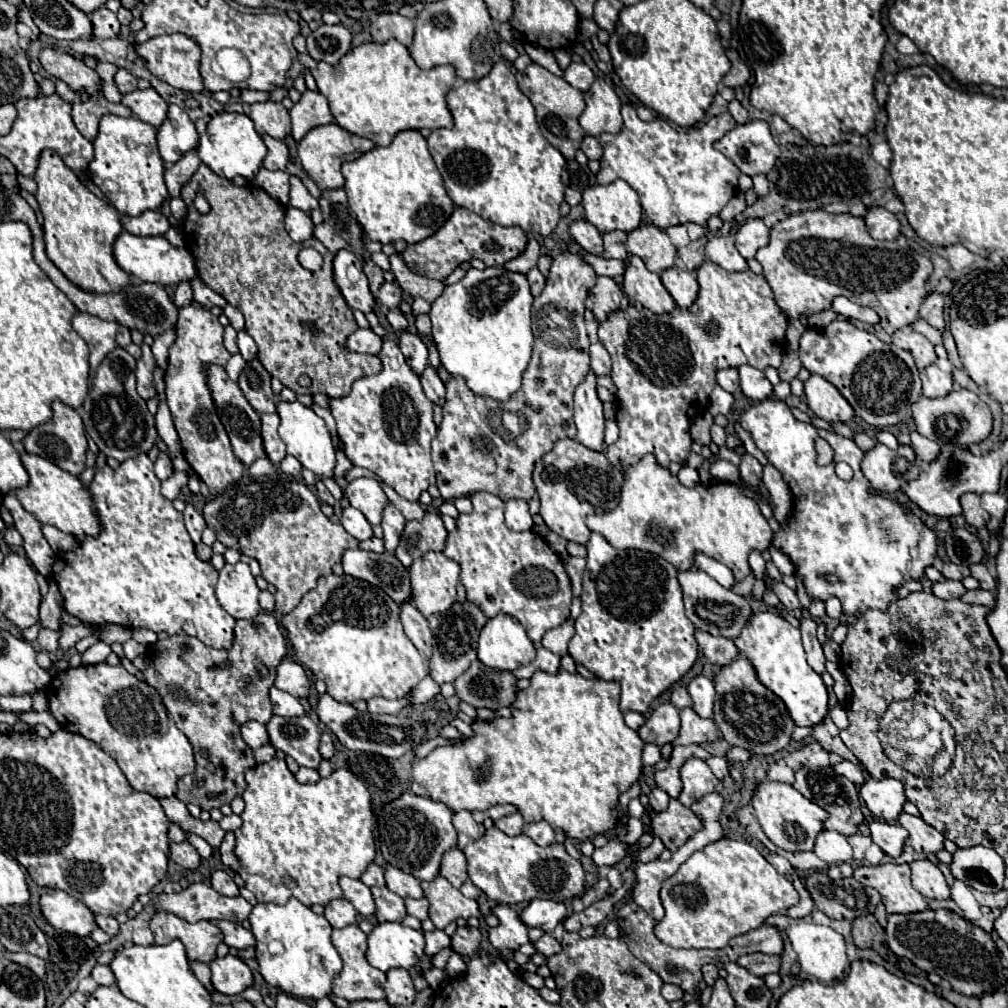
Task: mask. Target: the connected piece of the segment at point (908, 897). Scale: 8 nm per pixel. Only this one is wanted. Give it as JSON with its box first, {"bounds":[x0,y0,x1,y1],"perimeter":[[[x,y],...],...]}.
{"bounds":[854,864,926,914],"perimeter":[[[880,864],[880,866],[860,866],[854,870],[854,878],[878,890],[882,904],[888,914],[910,914],[926,910],[924,896],[910,884],[908,864]]]}

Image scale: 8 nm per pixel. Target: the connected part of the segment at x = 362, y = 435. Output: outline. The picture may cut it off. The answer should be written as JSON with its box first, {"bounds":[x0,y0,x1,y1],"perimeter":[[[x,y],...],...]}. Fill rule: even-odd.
{"bounds":[330,340,436,502],"perimeter":[[[384,340],[380,350],[384,370],[376,376],[362,378],[344,398],[330,400],[330,412],[338,424],[342,450],[354,466],[368,468],[384,484],[394,488],[402,498],[418,502],[420,492],[436,484],[436,472],[430,456],[430,442],[436,436],[432,402],[420,386],[418,374],[406,364],[400,346]]]}

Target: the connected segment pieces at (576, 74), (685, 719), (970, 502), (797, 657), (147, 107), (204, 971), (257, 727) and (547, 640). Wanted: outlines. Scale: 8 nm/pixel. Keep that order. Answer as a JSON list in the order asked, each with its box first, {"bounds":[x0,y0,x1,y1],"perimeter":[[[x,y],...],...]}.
[{"bounds":[564,62,594,90],"perimeter":[[[572,62],[566,70],[564,70],[564,80],[568,82],[568,84],[572,84],[574,88],[578,88],[578,90],[588,90],[590,88],[590,84],[594,82],[594,72],[586,66],[586,64],[582,64],[582,62]]]},{"bounds":[672,708,718,746],"perimeter":[[[692,708],[680,710],[682,728],[672,746],[686,746],[686,744],[702,744],[718,740],[718,728],[714,728],[714,722],[710,718],[700,718],[694,714]]]},{"bounds":[960,494,990,528],"perimeter":[[[962,494],[960,496],[960,504],[962,504],[962,510],[964,510],[962,514],[964,514],[964,518],[966,518],[966,522],[970,526],[974,526],[974,528],[984,528],[986,526],[990,516],[982,508],[980,496],[976,496],[976,494]]]},{"bounds":[734,612,828,726],"perimeter":[[[754,612],[740,636],[734,638],[734,644],[754,666],[758,680],[786,704],[796,726],[816,726],[822,722],[828,712],[828,690],[822,676],[816,674],[806,662],[800,628],[792,628],[784,618],[772,612]]]},{"bounds":[122,88,168,126],"perimeter":[[[154,88],[128,92],[122,96],[122,104],[126,104],[140,120],[144,120],[152,126],[162,124],[162,120],[166,118],[168,104]]]},{"bounds":[190,962,212,988],"perimeter":[[[190,962],[190,970],[192,970],[192,974],[194,974],[206,988],[212,988],[208,964],[204,964],[204,962]]]},{"bounds":[242,720,268,748],"perimeter":[[[248,720],[246,724],[242,724],[242,738],[250,748],[260,748],[262,744],[268,744],[268,732],[266,726],[256,722],[256,720]]]},{"bounds":[542,620,574,654],"perimeter":[[[568,620],[566,624],[562,624],[562,626],[558,626],[558,628],[552,628],[550,632],[546,632],[544,634],[544,638],[542,638],[542,646],[544,648],[548,648],[550,652],[554,652],[554,654],[566,654],[568,650],[568,640],[572,638],[572,634],[574,634],[574,624],[572,624],[572,620]]]}]

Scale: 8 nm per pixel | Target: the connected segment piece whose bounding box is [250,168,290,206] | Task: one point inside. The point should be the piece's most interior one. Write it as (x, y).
(276, 183)

